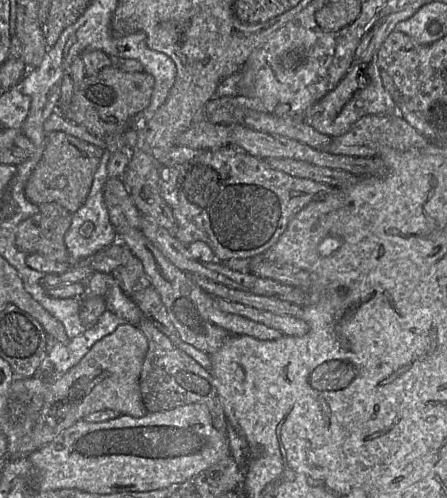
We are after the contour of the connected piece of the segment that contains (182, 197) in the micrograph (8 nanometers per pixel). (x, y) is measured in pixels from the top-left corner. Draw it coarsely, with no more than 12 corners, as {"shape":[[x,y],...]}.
{"shape":[[232,145],[179,167],[176,238],[272,248],[334,187]]}

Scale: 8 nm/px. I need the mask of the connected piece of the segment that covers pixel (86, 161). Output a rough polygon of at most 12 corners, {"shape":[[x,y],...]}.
{"shape":[[46,134],[26,183],[36,205],[70,214],[87,199],[101,147]]}

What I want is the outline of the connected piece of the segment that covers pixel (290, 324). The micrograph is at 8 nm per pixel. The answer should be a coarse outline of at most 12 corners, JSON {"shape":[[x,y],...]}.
{"shape":[[214,297],[217,307],[301,337],[309,332],[302,319],[258,310]]}

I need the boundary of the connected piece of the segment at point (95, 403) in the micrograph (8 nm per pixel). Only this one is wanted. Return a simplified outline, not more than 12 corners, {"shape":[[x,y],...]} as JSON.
{"shape":[[119,325],[49,383],[28,457],[96,411],[147,414],[139,378],[147,351]]}

